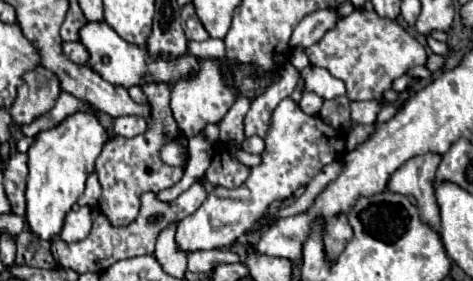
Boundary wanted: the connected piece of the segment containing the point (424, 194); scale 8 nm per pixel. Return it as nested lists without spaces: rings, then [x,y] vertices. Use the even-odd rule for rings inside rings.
[[[424,154],[408,160],[400,170],[390,178],[388,190],[414,196],[420,208],[420,218],[430,224],[434,230],[440,230],[440,208],[434,196],[434,176],[440,156]]]

